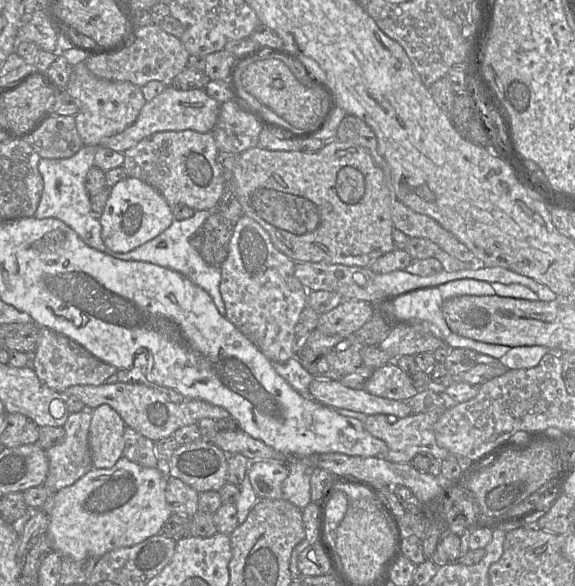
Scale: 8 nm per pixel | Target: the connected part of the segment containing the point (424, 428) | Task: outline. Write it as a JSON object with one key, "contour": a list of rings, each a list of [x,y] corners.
{"contour":[[[443,411],[412,413],[404,418],[384,414],[368,415],[365,429],[374,437],[384,441],[388,447],[385,459],[396,463],[410,463],[417,454],[430,454],[439,460],[454,457],[448,450],[438,446],[434,433],[434,424]]]}

